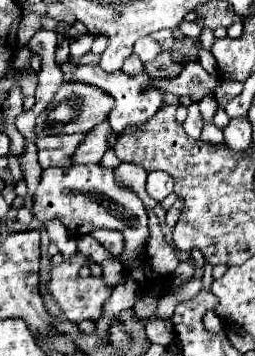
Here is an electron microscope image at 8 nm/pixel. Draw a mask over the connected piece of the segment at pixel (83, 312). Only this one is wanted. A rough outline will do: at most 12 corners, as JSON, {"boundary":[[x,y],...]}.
{"boundary":[[83,256],[51,268],[49,292],[73,324],[99,320],[111,290]]}

